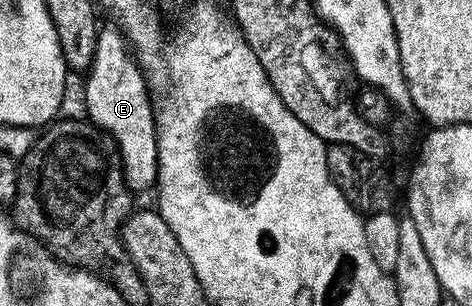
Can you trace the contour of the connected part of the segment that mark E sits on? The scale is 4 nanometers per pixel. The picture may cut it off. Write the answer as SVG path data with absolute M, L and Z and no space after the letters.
M101 29L97 33L94 60L86 72L86 78L84 102L88 105L87 117L114 143L128 189L133 192L148 190L151 186L153 189L160 176L154 104L150 99L146 75L136 61L128 39L119 29Z

